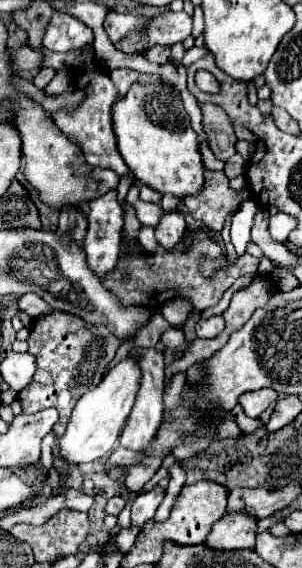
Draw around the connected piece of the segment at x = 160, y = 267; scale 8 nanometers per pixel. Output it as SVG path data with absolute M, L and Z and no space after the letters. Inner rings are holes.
M194 232L194 242L188 252L184 252L184 242L180 242L172 252L164 252L164 248L158 248L156 254L146 254L142 248L134 256L120 256L120 262L116 266L116 272L112 276L104 276L102 284L112 290L124 306L140 304L140 306L152 306L158 308L164 302L172 298L188 298L198 310L212 308L220 302L222 294L244 274L252 274L258 270L260 260L250 256L248 252L238 260L236 266L232 266L228 272L220 272L220 276L212 276L212 280L204 280L198 274L198 262L200 256L222 256L220 246L212 242L204 232ZM128 272L128 280L124 282L122 276Z

